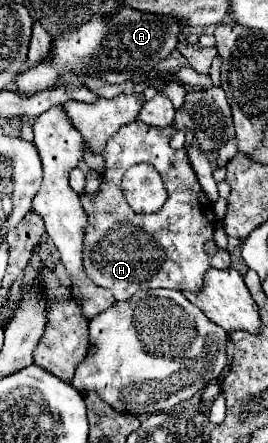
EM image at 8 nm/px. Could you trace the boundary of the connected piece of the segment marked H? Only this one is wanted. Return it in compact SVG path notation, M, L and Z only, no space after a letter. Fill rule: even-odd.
M140 121L120 127L120 131L108 139L102 153L106 169L98 193L94 197L88 197L86 193L80 195L88 213L84 243L86 273L96 285L110 289L118 301L132 297L140 287L198 291L202 277L210 267L230 267L228 251L216 251L214 255L206 253L206 243L214 239L212 201L202 191L186 149L170 147L174 133L174 125L160 129ZM136 163L152 163L156 171L160 171L168 191L166 203L152 215L134 213L120 189L124 171Z

